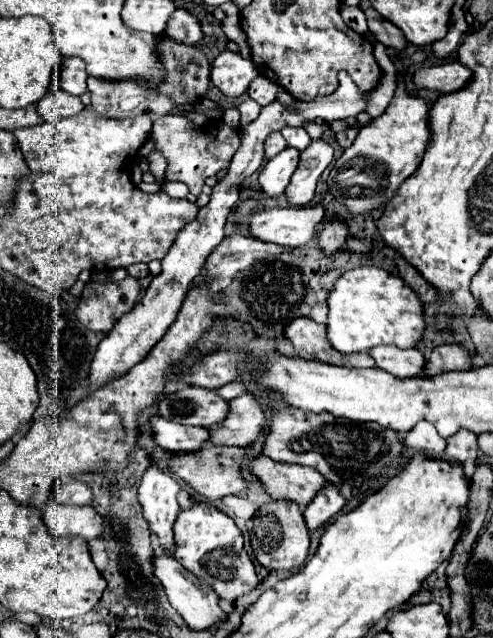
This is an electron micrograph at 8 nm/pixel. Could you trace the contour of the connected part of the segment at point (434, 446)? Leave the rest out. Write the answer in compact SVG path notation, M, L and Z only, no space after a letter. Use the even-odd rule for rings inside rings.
M417 423L415 429L411 429L405 437L405 445L413 447L417 451L425 451L431 457L443 457L445 451L445 439L437 433L437 429L433 425L425 425L425 423Z

